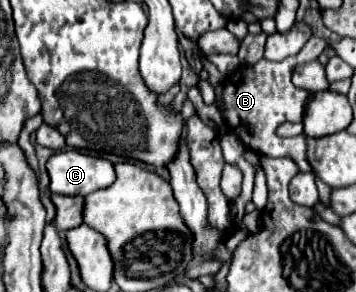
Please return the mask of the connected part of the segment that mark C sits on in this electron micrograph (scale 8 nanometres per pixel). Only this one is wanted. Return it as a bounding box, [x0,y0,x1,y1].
[46,150,116,196]

